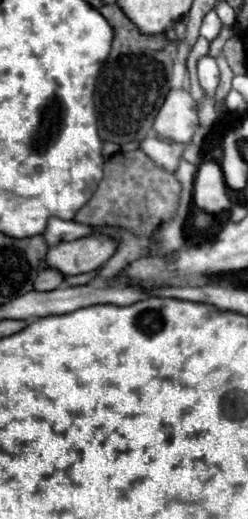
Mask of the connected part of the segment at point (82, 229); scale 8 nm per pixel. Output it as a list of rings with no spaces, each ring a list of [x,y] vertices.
[[[52,218],[48,222],[48,228],[44,232],[44,238],[48,242],[48,246],[54,246],[62,240],[78,240],[84,236],[94,234],[94,230],[86,224],[74,222],[74,220],[60,220],[60,218]]]

